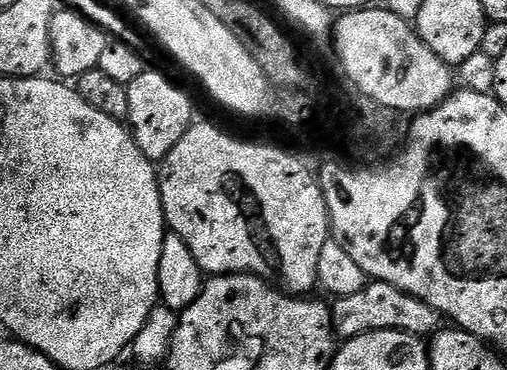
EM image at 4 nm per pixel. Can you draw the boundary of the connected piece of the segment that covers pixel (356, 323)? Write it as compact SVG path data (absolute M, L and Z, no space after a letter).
M375 280L369 281L368 285L362 288L362 292L353 292L350 296L335 299L330 309L332 328L336 331L337 339L340 340L362 336L366 332L382 332L383 330L406 332L428 340L442 326L442 315L434 308L430 308L430 304L394 288L394 284Z

